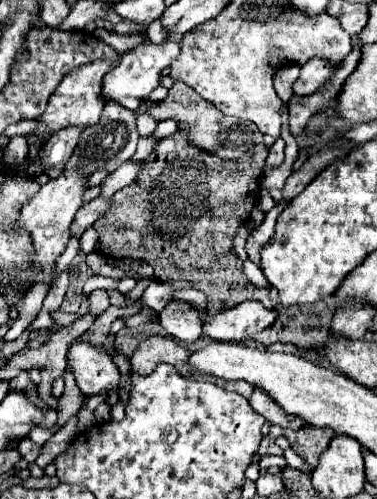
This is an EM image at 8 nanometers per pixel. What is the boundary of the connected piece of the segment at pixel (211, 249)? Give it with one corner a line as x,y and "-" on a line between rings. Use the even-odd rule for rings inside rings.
176,131
168,139
158,141
154,147
154,157
156,159
146,163
146,169
142,169
142,173
138,173
126,189
120,189
112,197
108,213
94,223
94,229
100,235
100,253
110,259
132,257
146,261
154,269
156,279
172,285
174,289
192,287
204,291
208,295
210,313
230,309
246,299
256,299
264,307
272,309
270,287
258,289
250,283
244,275
244,263
232,253
232,237
236,229
250,219
250,211
258,199
268,147
264,143
258,145
256,153
242,155
234,165
234,161
224,161
210,153
198,151
188,143
184,131

